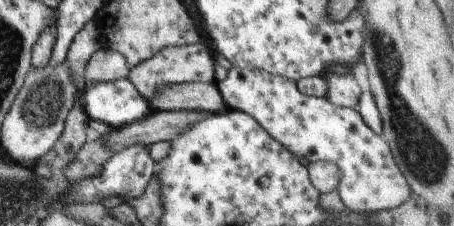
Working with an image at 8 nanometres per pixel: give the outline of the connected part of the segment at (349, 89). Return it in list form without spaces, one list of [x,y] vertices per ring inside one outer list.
[[[353,72],[344,75],[336,73],[327,73],[326,86],[328,86],[328,94],[326,100],[330,100],[332,104],[341,106],[342,108],[357,109],[361,95],[363,94]]]

